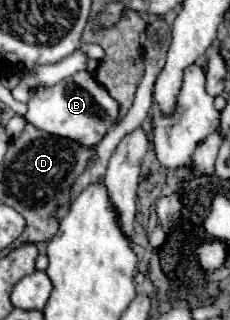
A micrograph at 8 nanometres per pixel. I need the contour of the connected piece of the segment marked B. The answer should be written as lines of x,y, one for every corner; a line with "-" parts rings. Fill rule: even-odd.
78,71
52,87
34,87
26,105
28,111
24,117
28,123
52,135
80,139
80,143
88,143
88,147
98,145
118,119
118,103
92,79
88,71

